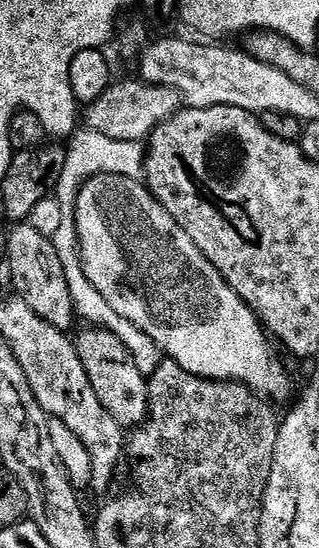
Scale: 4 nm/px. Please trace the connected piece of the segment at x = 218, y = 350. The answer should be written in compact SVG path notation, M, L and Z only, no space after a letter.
M98 174L92 176L79 188L79 196L75 204L76 228L79 234L79 248L82 254L82 264L84 272L87 274L88 280L95 286L96 291L104 296L104 300L118 316L124 317L128 323L134 324L140 332L144 332L154 341L162 354L169 361L180 364L180 368L184 368L188 372L192 372L201 378L211 378L213 382L239 382L244 384L255 394L261 394L263 398L271 403L278 402L289 403L290 396L290 374L274 359L274 354L270 351L272 347L271 341L257 316L250 311L246 301L234 291L233 288L224 280L224 276L220 276L220 272L216 272L216 268L206 259L204 252L200 252L200 248L196 248L196 244L192 244L192 236L188 236L188 232L184 232L184 228L180 228L180 224L176 224L176 220L172 220L172 216L159 204L158 199L146 189L145 185L139 179L129 179L128 176L114 174Z

